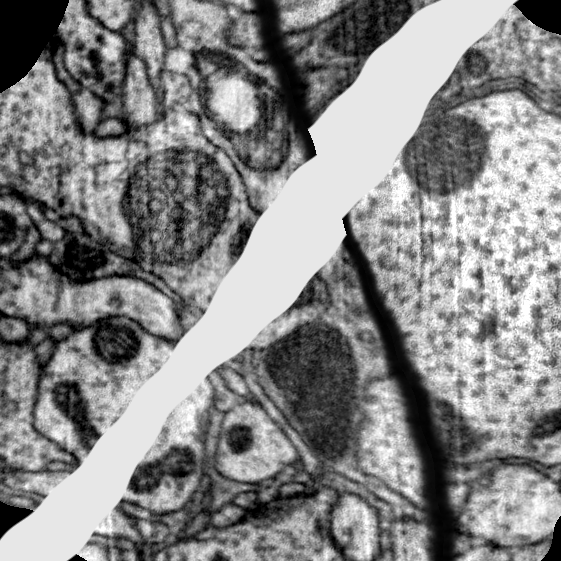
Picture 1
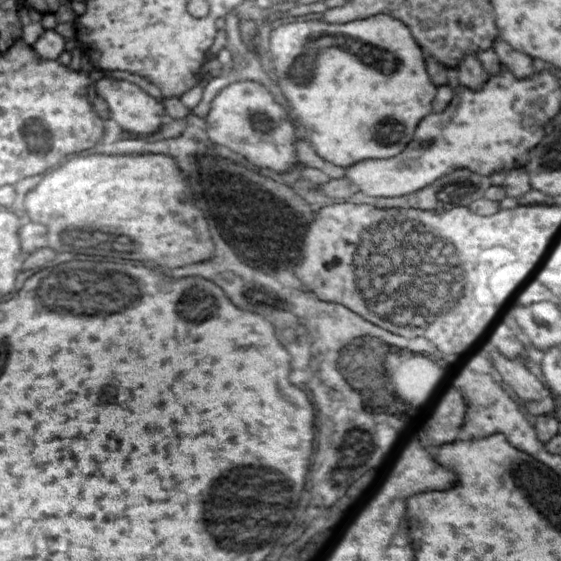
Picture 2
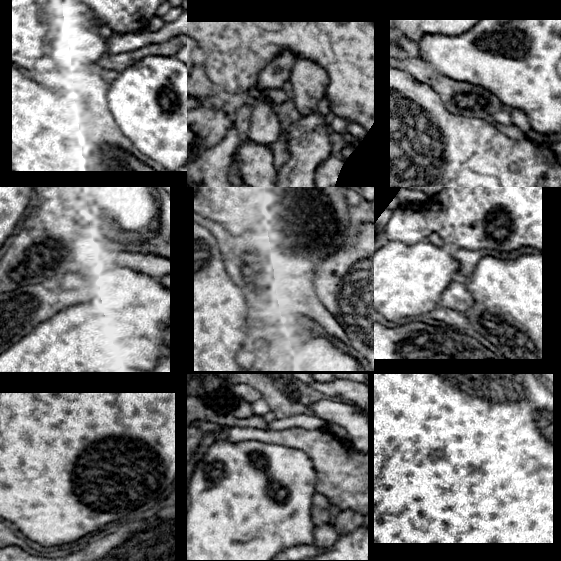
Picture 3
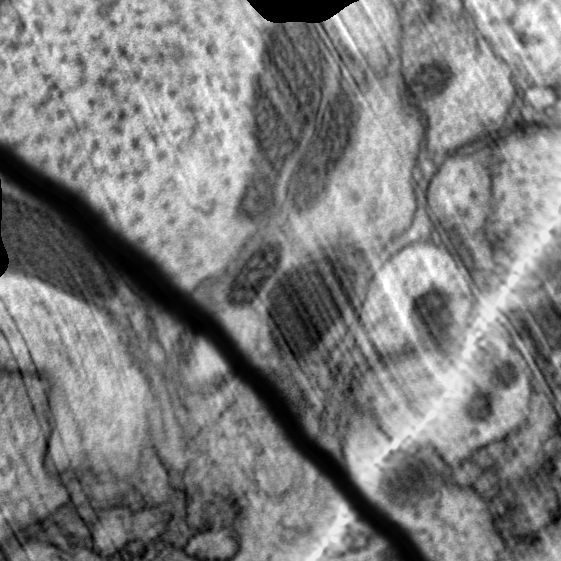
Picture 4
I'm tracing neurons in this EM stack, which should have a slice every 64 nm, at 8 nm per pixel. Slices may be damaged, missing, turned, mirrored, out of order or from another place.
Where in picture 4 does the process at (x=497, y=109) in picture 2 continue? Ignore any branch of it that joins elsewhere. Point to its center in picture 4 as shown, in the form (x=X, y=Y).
(x=387, y=478)

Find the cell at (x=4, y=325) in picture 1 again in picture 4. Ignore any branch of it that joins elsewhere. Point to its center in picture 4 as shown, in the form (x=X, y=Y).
(x=489, y=487)

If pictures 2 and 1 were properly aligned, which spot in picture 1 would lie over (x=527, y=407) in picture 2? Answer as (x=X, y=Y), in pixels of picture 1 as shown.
(x=162, y=3)

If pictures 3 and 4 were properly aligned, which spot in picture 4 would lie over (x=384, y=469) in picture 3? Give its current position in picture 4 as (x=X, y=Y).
(x=154, y=60)

